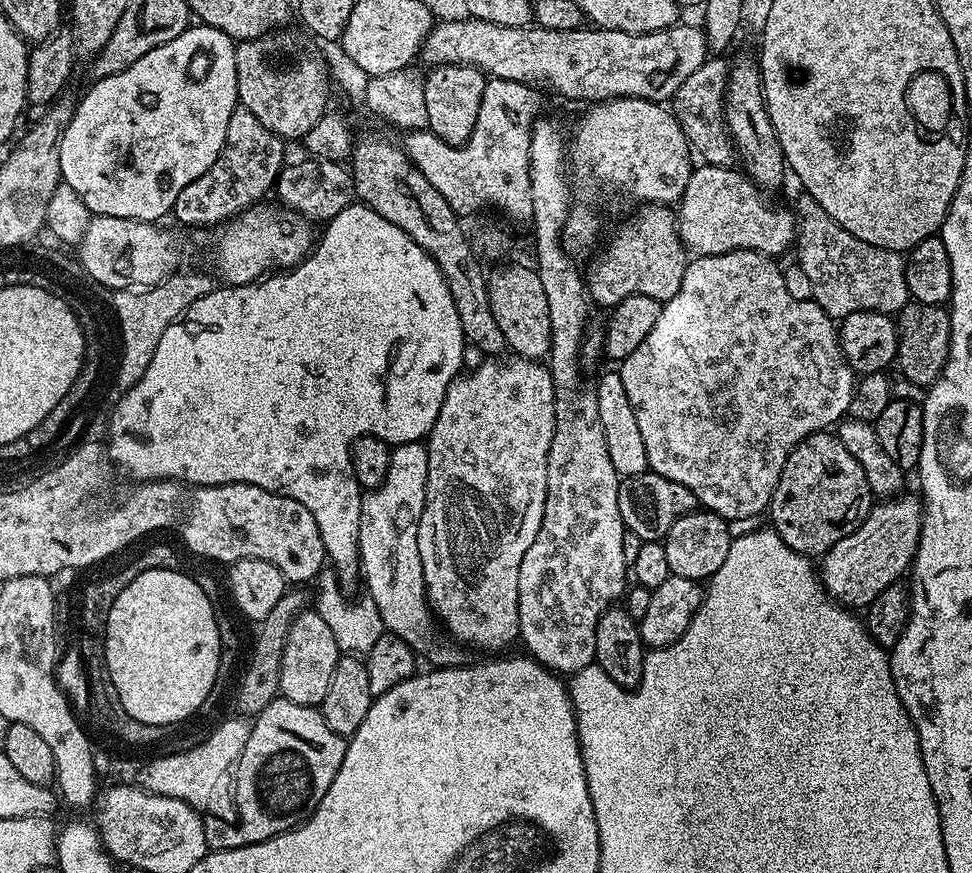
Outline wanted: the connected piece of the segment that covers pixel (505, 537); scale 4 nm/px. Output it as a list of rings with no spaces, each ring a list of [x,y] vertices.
[[[515,354],[509,355],[509,357],[509,360],[502,360],[504,358],[485,359],[485,364],[478,365],[473,372],[465,371],[452,380],[446,390],[446,398],[442,400],[442,410],[438,410],[438,418],[426,437],[428,477],[426,478],[424,509],[418,526],[418,554],[422,554],[424,589],[433,613],[443,627],[444,624],[448,627],[449,634],[453,636],[451,639],[453,641],[461,640],[461,642],[456,641],[461,645],[473,644],[476,648],[504,648],[507,644],[517,643],[520,635],[518,570],[522,570],[522,558],[526,558],[526,550],[530,550],[530,546],[534,546],[534,538],[538,538],[538,530],[542,526],[542,514],[546,510],[548,455],[556,425],[556,391],[552,385],[552,373],[539,360],[523,360]]]

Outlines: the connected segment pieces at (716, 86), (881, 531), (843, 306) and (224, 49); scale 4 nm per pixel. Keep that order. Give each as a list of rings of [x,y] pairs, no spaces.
[[[724,58],[705,60],[690,78],[686,78],[686,82],[682,82],[682,86],[678,86],[670,101],[671,115],[680,123],[689,149],[705,164],[728,166],[734,160],[732,137],[728,135],[728,125],[724,122],[724,91],[728,85],[729,67],[729,61]]]
[[[897,494],[873,503],[868,517],[856,527],[854,534],[842,538],[842,542],[825,552],[819,561],[820,583],[837,604],[849,610],[867,609],[868,604],[882,594],[882,590],[897,583],[900,575],[911,569],[918,550],[924,513],[919,495],[904,495]]]
[[[800,194],[794,203],[794,215],[798,221],[795,259],[814,285],[812,299],[828,316],[843,318],[855,312],[896,314],[909,303],[905,257],[901,253],[882,250],[882,246],[870,246],[870,242],[854,238],[850,230],[842,230],[842,226],[806,194]]]
[[[197,23],[185,30],[184,33],[179,34],[178,37],[173,38],[165,45],[156,46],[154,50],[150,50],[148,54],[143,54],[142,58],[134,62],[132,66],[128,66],[126,70],[120,73],[112,73],[109,77],[102,77],[92,82],[88,88],[88,93],[80,100],[80,105],[75,105],[72,117],[67,126],[64,127],[64,133],[60,135],[60,174],[63,183],[70,186],[70,190],[74,190],[82,202],[86,202],[89,212],[93,216],[109,216],[110,218],[134,218],[135,220],[150,220],[153,222],[163,221],[163,216],[166,217],[171,213],[174,202],[178,198],[178,194],[182,194],[182,190],[186,190],[186,186],[190,186],[190,182],[194,182],[194,178],[202,178],[202,174],[206,174],[206,170],[210,170],[210,166],[214,166],[214,162],[218,158],[218,154],[222,150],[222,146],[226,142],[226,126],[230,126],[230,114],[234,114],[234,110],[238,106],[238,70],[236,69],[236,46],[237,41],[231,40],[226,34],[222,34],[222,30],[214,30],[209,24]]]

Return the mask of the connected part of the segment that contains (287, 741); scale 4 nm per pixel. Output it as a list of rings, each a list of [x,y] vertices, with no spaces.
[[[283,698],[272,700],[266,710],[255,716],[251,726],[246,746],[234,769],[236,821],[232,823],[208,818],[204,822],[206,842],[212,850],[266,842],[304,823],[315,812],[318,802],[322,802],[326,790],[330,790],[330,782],[334,782],[334,774],[338,774],[338,766],[342,766],[342,758],[348,749],[345,737],[334,734],[334,730],[326,726],[319,707],[302,706]]]

